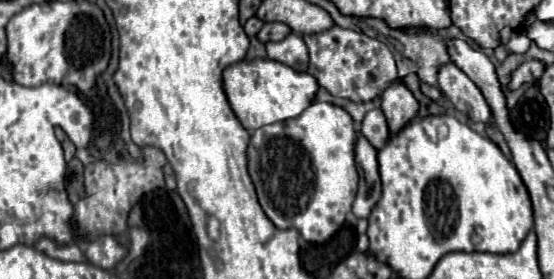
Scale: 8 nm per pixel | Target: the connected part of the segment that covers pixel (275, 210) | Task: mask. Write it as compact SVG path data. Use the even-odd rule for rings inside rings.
M314 102L298 118L254 130L248 146L248 170L266 216L278 228L296 228L308 242L330 240L330 236L344 226L346 214L352 210L352 202L358 192L354 140L358 140L358 134L352 116L344 108L330 102ZM272 140L282 140L282 144L272 148Z

